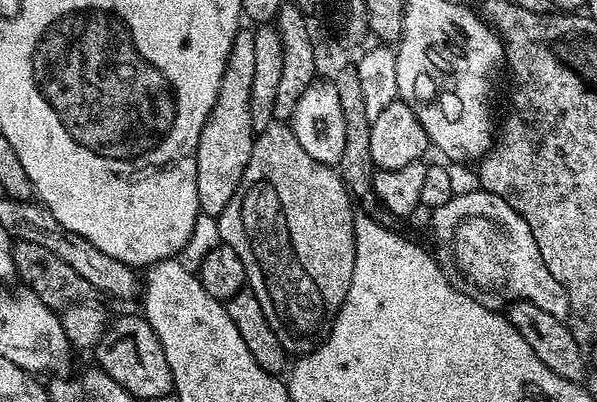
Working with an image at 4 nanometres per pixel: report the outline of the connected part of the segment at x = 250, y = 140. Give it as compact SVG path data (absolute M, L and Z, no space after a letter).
M239 30L236 34L224 66L224 78L220 78L216 102L204 122L204 130L200 130L200 142L196 146L196 194L198 210L203 216L216 218L224 214L224 206L232 202L232 194L236 194L240 178L244 178L244 166L252 158L256 135L252 126L252 77L256 59L253 38L250 30Z

